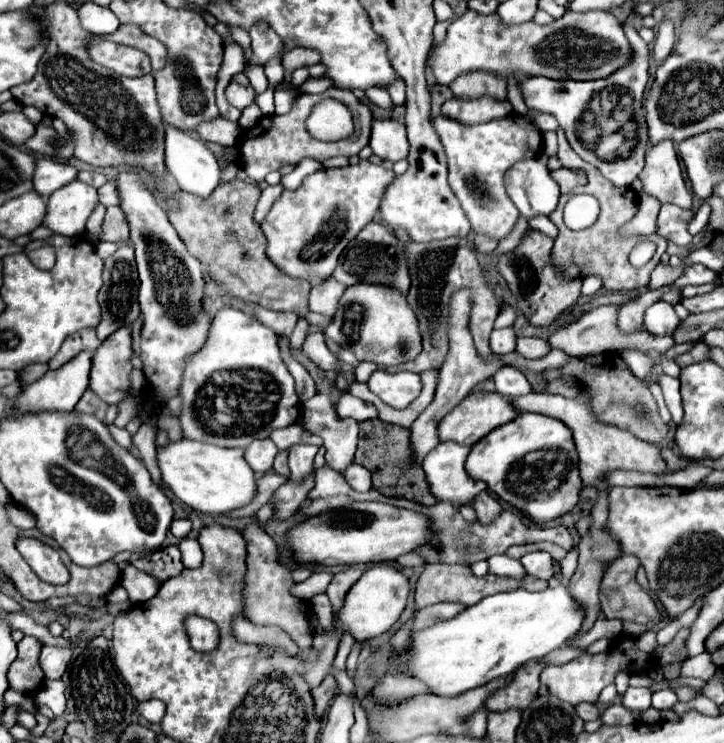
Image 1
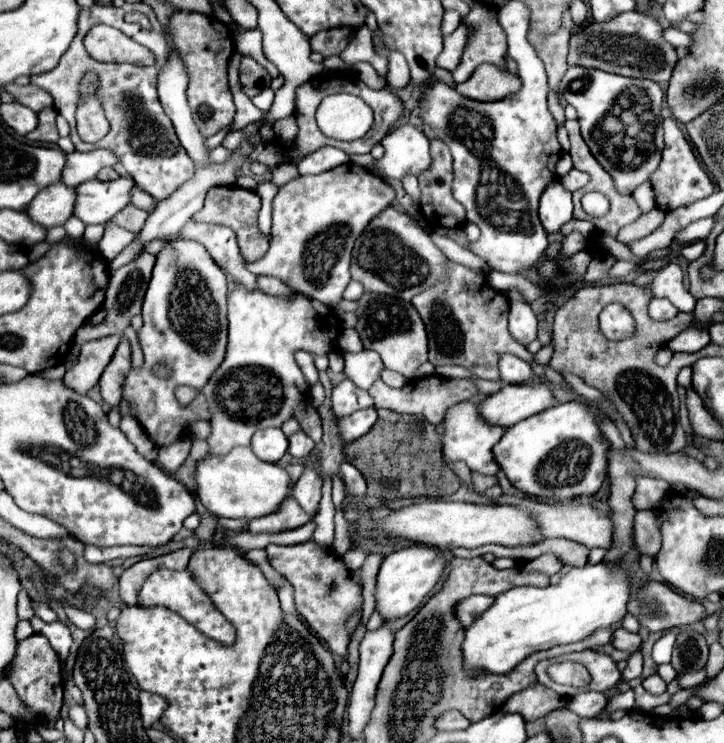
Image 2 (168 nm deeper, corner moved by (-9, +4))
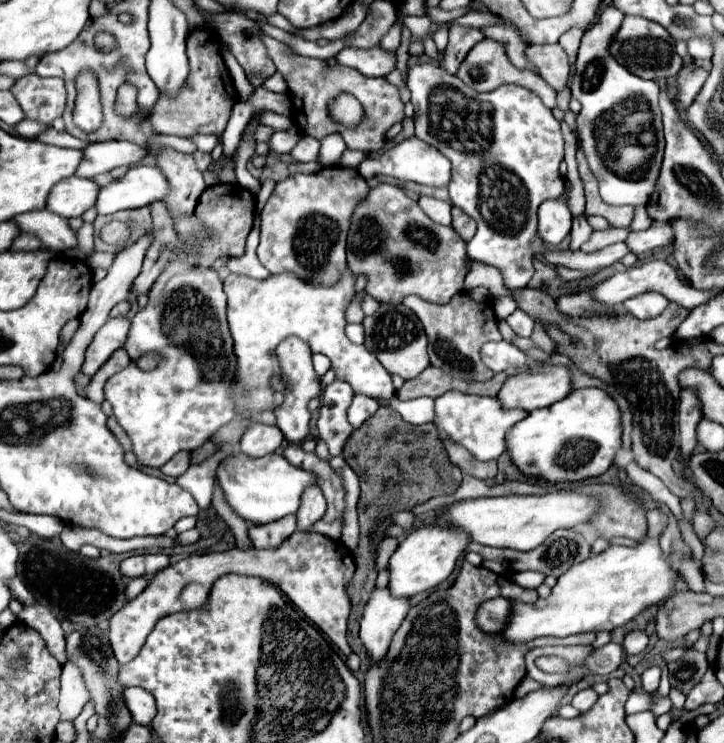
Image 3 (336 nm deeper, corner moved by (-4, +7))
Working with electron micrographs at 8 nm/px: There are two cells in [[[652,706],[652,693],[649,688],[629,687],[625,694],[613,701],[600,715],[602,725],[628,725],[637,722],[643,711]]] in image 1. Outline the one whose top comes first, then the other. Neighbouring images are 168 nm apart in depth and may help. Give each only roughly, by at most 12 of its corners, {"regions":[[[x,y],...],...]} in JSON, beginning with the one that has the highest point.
{"regions":[[[629,687],[618,702],[628,710],[652,706],[649,688]],[[613,701],[600,717],[602,725],[637,722],[641,711]]]}

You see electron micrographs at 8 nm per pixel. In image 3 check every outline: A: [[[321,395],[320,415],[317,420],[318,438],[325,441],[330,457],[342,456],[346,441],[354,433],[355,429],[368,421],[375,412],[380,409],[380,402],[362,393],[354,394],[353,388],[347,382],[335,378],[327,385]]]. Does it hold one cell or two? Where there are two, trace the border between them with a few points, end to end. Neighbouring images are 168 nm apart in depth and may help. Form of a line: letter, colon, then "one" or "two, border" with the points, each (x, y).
A: two, border (354, 394), (347, 410), (347, 419), (355, 428)

